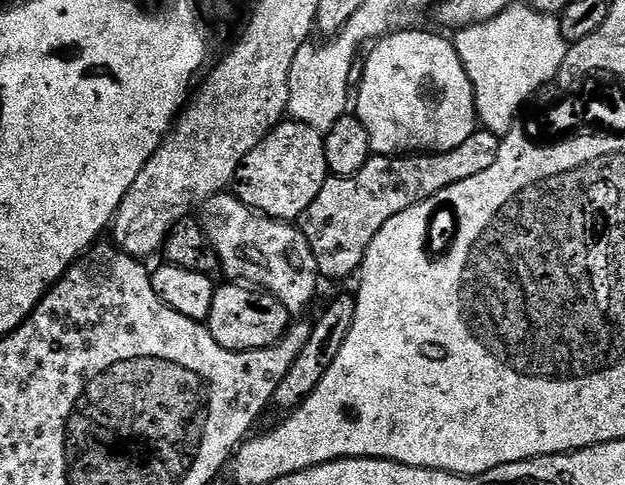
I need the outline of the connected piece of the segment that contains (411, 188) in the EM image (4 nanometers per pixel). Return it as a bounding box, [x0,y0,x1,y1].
[298,130,501,280]

